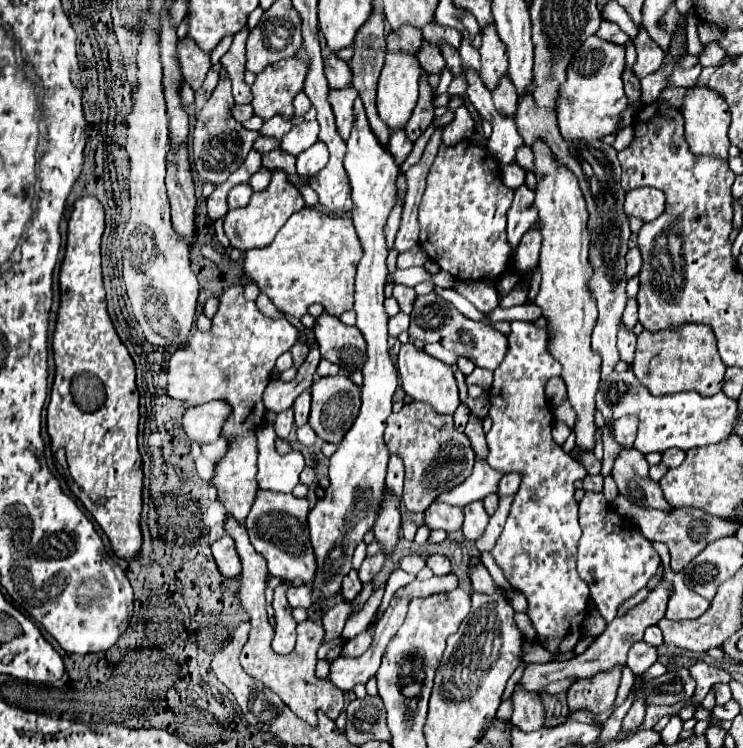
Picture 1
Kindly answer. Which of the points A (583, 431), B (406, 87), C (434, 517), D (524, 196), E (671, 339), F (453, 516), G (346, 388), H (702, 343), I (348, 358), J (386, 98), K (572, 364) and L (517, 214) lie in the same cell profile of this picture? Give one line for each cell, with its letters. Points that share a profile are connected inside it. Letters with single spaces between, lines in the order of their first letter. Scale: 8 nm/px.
A K
B J
C F
D L
E H
G
I

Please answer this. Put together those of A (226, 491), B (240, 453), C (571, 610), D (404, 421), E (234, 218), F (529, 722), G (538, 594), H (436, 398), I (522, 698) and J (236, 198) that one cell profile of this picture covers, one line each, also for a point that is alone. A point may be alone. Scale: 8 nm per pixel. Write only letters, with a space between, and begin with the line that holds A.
A B
C G
D
E
F I
H
J

